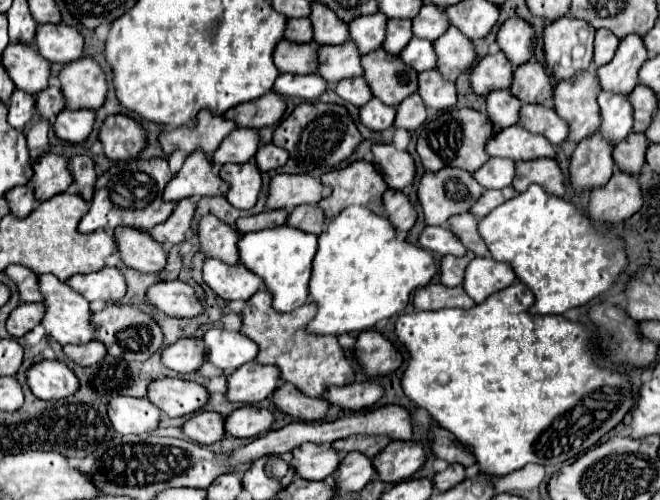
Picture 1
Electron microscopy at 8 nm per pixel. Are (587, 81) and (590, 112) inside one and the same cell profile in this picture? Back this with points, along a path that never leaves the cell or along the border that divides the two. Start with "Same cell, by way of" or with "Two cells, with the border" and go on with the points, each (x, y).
Same cell, by way of (589, 97)

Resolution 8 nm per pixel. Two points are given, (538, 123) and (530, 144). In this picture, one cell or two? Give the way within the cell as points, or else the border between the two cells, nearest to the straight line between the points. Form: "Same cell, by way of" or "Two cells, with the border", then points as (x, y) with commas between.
Two cells, with the border (519, 124), (522, 127), (528, 128), (528, 131), (531, 131), (533, 134), (544, 135), (550, 143), (559, 148)

